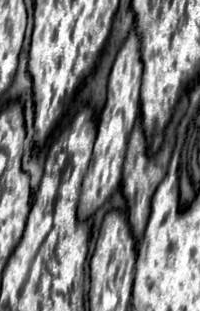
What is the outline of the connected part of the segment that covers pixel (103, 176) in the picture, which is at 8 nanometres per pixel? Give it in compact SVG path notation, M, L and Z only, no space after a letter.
M131 30L129 36L125 38L123 46L119 48L111 74L109 74L107 102L105 102L105 108L99 118L93 158L91 158L87 174L83 178L83 188L81 188L81 198L79 198L79 218L81 220L87 220L99 206L103 206L103 202L121 184L121 166L123 166L123 158L125 158L127 138L129 138L135 118L139 116L141 72L143 72L143 64L141 64L141 54L139 54L139 34L135 30Z

